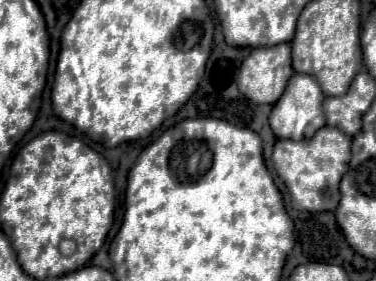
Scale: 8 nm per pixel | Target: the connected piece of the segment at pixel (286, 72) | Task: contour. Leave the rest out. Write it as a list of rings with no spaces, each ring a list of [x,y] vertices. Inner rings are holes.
[[[291,46],[255,48],[241,64],[239,92],[255,104],[275,104],[293,76]]]

